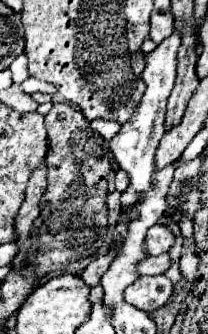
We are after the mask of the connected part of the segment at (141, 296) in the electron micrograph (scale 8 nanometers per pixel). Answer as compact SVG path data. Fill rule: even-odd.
M141 276L135 284L125 290L125 302L147 314L161 308L173 294L173 284L167 276Z

